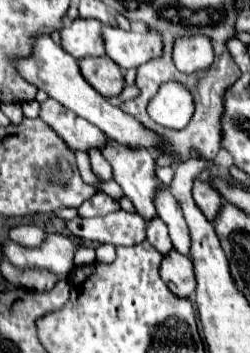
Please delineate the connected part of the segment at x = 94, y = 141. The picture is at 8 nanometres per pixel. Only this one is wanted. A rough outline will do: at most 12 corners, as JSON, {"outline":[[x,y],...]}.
{"outline":[[41,103],[39,117],[73,151],[109,143],[99,127],[61,107]]}

